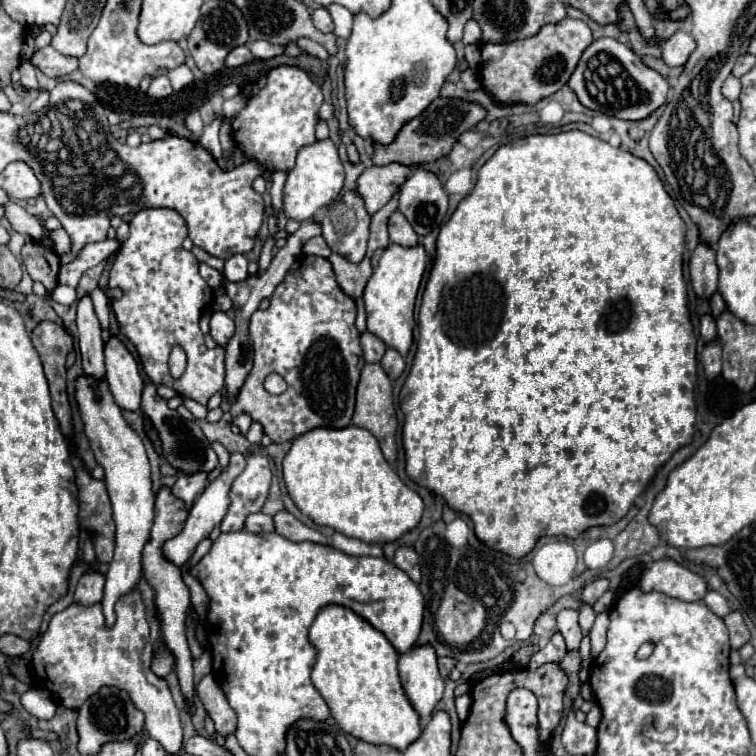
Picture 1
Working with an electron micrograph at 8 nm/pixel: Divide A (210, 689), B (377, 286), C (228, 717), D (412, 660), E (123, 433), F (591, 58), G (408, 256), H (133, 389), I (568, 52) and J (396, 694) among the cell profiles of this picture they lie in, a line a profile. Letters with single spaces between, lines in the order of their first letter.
A C
B G
D
E
F
H
I
J

